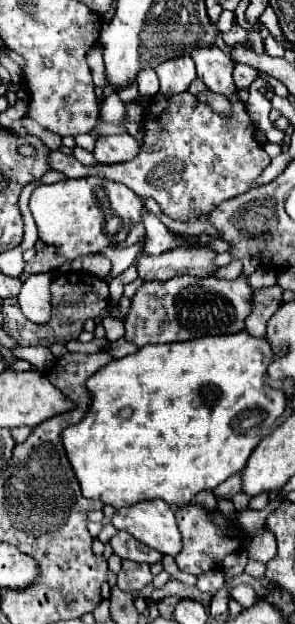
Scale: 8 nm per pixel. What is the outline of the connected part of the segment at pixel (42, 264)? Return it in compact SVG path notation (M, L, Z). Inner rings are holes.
M45 247L43 251L37 251L37 255L35 255L29 263L25 263L25 269L23 269L23 273L21 273L21 281L25 281L25 279L27 279L29 275L33 275L33 273L53 271L53 269L57 269L63 261L65 261L65 259L59 257L59 255L55 255L51 247ZM47 257L51 257L51 259L47 259ZM53 257L55 257L55 259L53 259Z

